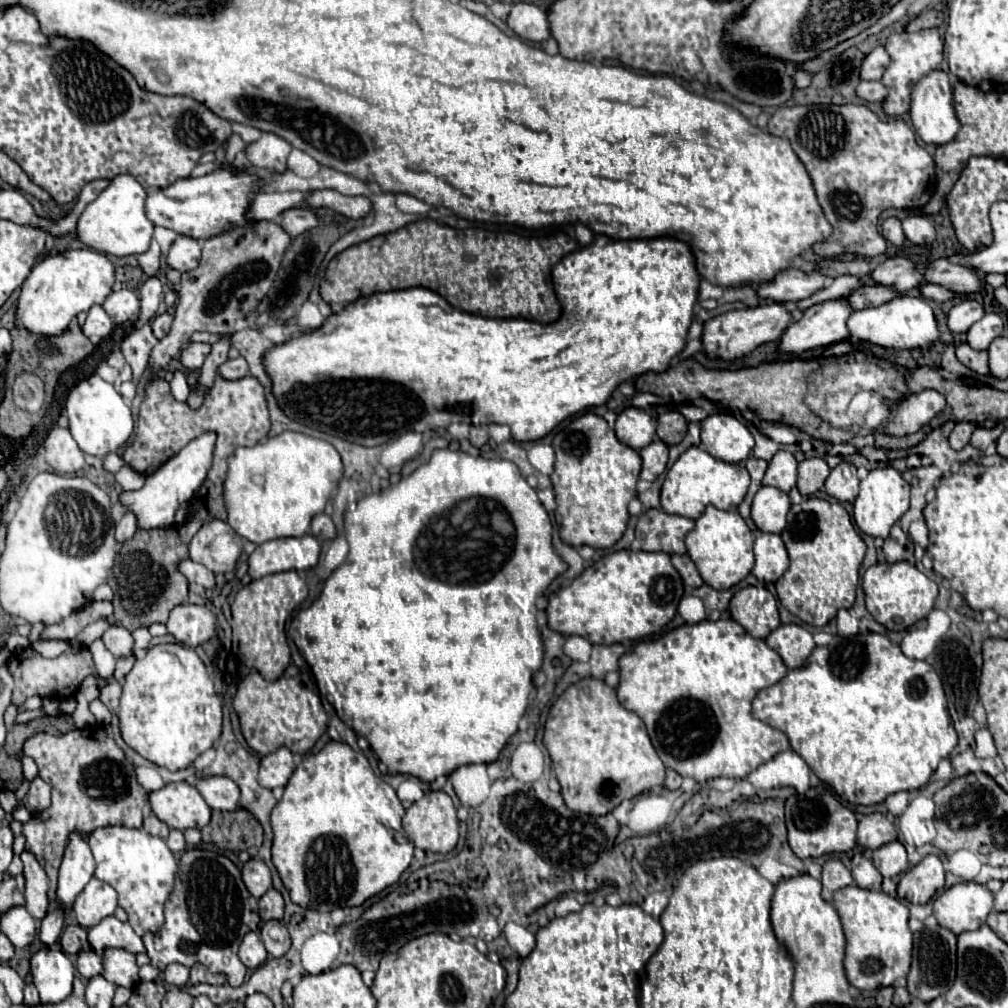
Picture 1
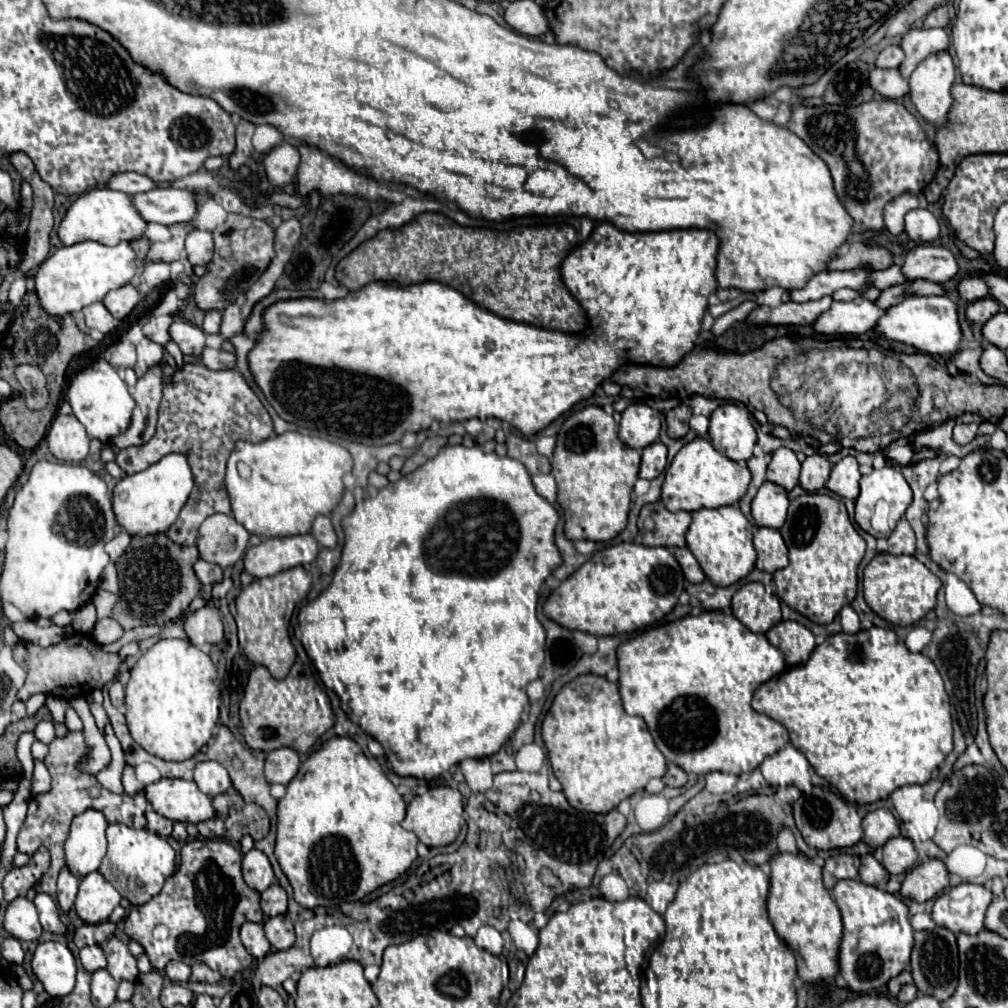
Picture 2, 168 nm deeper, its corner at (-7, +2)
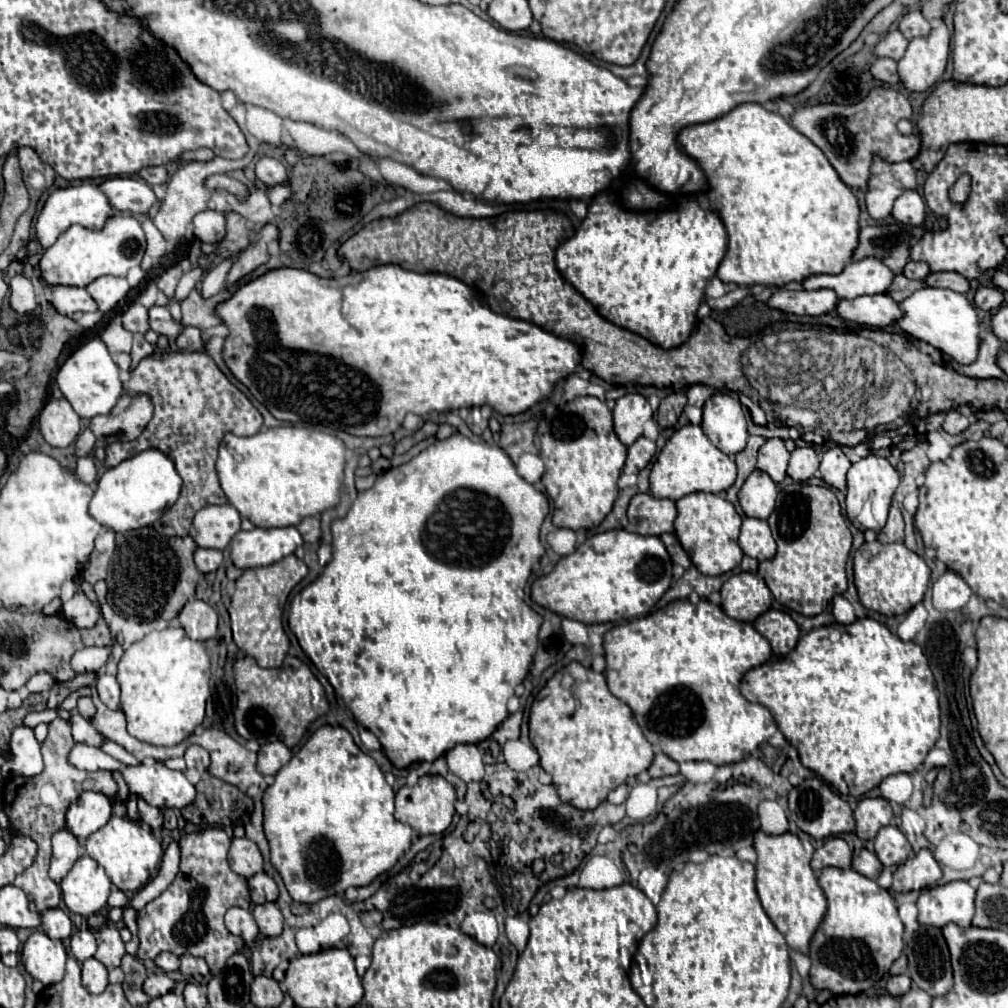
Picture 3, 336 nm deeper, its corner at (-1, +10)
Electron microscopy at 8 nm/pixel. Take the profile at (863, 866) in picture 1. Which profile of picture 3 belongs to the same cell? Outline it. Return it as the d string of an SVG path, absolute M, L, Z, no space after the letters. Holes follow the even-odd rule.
M864 847L860 853L854 855L852 867L854 867L858 873L870 877L870 879L876 879L876 877L880 875L880 871L882 871L882 863L880 863L878 857L876 857L874 853L870 853L866 847Z

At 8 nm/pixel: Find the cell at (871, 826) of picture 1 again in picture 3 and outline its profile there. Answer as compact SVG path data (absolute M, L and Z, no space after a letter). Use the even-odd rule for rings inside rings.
M876 797L876 799L862 799L854 811L856 817L856 835L862 841L874 839L876 833L892 823L892 807L886 799Z

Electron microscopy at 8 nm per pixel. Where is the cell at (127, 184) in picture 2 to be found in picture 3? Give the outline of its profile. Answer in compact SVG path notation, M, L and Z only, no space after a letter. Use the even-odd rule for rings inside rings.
M144 167L138 171L138 175L148 183L148 185L160 185L166 181L166 169L164 167Z

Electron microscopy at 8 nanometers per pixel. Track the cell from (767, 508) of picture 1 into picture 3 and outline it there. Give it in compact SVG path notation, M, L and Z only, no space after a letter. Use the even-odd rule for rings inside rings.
M756 469L742 485L738 499L748 517L768 519L770 513L774 511L776 495L778 495L776 483L770 479L770 475Z

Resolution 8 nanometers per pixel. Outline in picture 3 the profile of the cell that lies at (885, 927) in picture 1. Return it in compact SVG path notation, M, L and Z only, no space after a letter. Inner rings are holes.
M822 869L818 879L826 899L828 899L828 911L824 915L824 921L810 943L810 981L816 989L828 989L834 995L856 995L866 989L870 989L874 983L878 983L890 969L890 965L900 957L904 941L904 925L898 917L898 907L888 889L882 889L876 881L860 875L854 869Z

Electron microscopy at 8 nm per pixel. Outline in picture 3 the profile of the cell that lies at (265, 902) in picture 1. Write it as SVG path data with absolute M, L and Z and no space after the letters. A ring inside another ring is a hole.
M256 873L254 877L250 877L248 879L248 887L250 887L252 901L256 905L270 903L270 901L276 901L278 899L278 887L276 887L274 879L268 877L266 873Z

